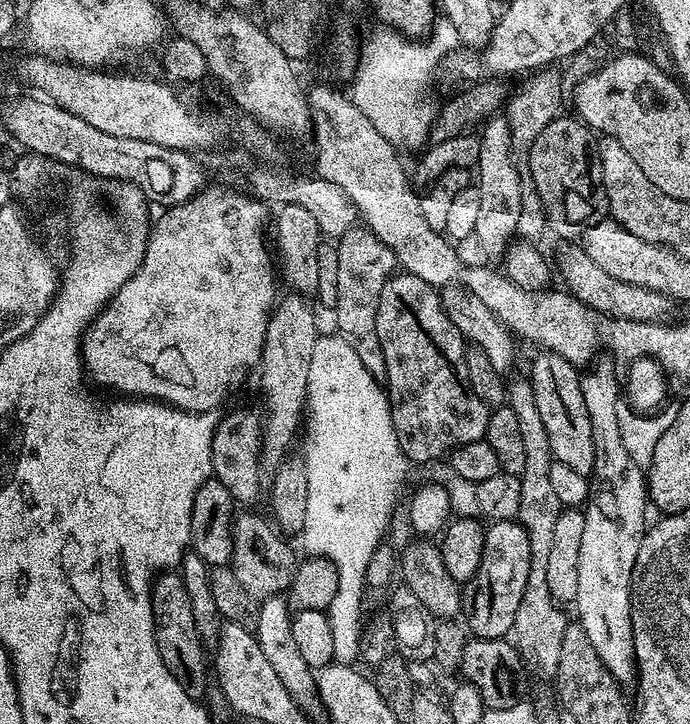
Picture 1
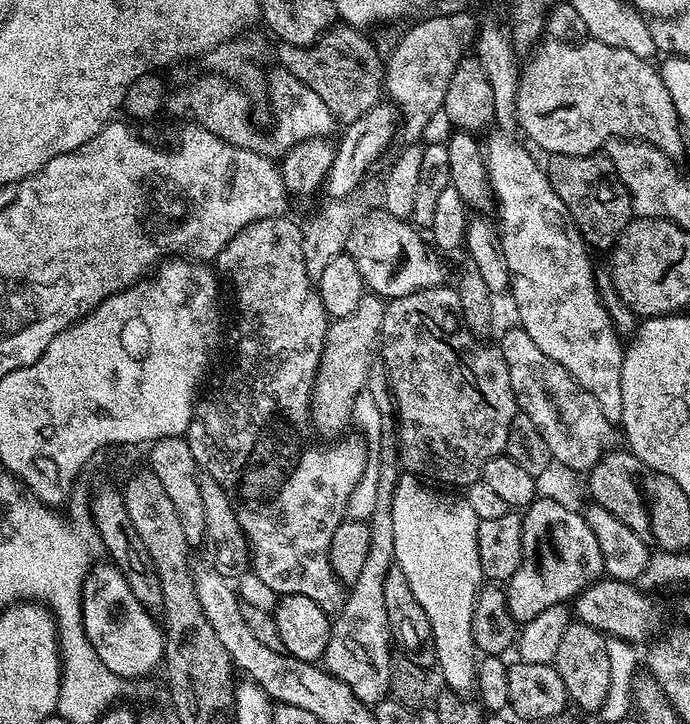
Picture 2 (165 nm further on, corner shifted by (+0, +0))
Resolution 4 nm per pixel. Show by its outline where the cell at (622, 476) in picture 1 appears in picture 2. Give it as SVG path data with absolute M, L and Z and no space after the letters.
M496 134L488 140L487 146L483 149L483 162L488 169L488 182L491 188L491 199L496 200L496 216L500 219L500 230L498 226L498 247L500 255L504 257L505 265L508 267L508 282L510 285L510 295L512 300L516 303L516 312L520 315L518 321L519 327L523 329L525 335L532 340L534 346L542 352L553 364L559 364L568 371L569 377L577 384L582 386L582 390L591 394L599 404L602 413L607 421L611 424L619 423L621 418L622 402L621 402L621 374L622 362L624 361L624 348L622 347L622 340L616 337L616 332L612 329L612 320L608 317L608 312L604 309L604 304L600 301L600 296L596 293L596 280L592 277L592 260L588 257L589 249L586 247L584 238L581 236L576 225L572 223L571 219L564 211L564 203L558 198L558 194L554 194L554 190L548 181L548 173L543 167L536 165L536 160L527 152L527 147L519 148L510 140L506 140L505 135Z

